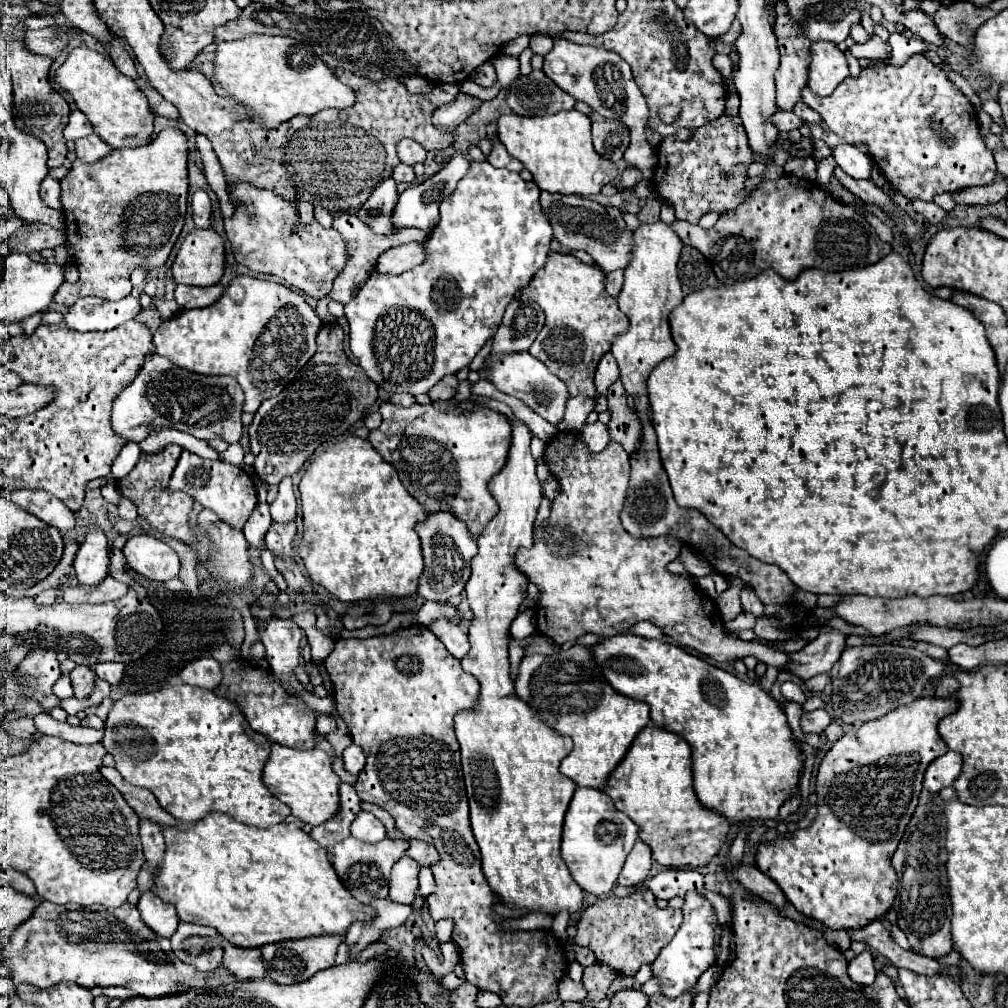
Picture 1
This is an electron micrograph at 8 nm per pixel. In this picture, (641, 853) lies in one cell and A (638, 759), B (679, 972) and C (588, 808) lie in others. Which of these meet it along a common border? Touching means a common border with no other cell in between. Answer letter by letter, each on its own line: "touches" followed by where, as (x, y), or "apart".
A: touches (648, 845)
B: apart
C: touches (625, 859)

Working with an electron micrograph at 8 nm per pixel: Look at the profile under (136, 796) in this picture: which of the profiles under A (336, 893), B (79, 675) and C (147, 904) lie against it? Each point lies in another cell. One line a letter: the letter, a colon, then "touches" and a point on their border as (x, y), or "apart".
A: touches (172, 825)
B: apart
C: apart

